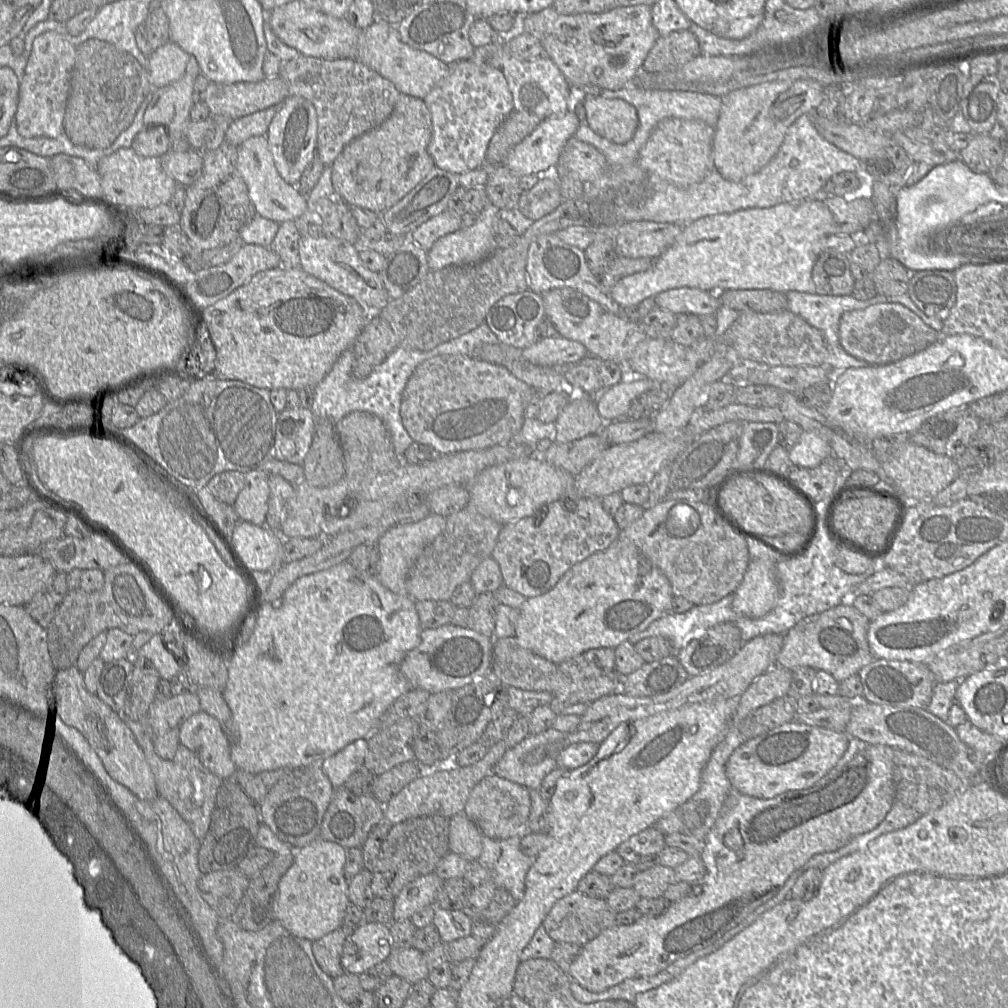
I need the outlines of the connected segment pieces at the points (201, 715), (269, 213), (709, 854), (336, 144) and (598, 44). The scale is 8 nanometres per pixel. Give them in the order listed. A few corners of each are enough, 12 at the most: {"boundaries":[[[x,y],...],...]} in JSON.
{"boundaries":[[[203,710],[179,727],[180,744],[222,780],[237,768],[220,722]],[[266,136],[237,146],[255,213],[294,221],[307,197],[279,175]],[[893,751],[772,799],[732,787],[700,884],[614,925],[567,972],[590,992],[714,943],[814,855],[884,820]],[[300,55],[279,74],[317,114],[331,166],[400,92],[355,59]],[[651,6],[525,14],[570,86],[619,90],[660,34]]]}

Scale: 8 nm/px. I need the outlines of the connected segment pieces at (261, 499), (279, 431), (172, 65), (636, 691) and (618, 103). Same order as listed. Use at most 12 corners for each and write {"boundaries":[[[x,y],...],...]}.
{"boundaries":[[[246,473],[233,504],[240,521],[265,526],[269,475]],[[305,407],[282,410],[274,457],[301,465],[315,420]],[[167,41],[147,58],[153,88],[185,75],[189,54]],[[675,655],[645,662],[620,678],[621,692],[652,697],[689,674]],[[586,95],[586,123],[624,144],[638,127],[636,108],[622,99]]]}

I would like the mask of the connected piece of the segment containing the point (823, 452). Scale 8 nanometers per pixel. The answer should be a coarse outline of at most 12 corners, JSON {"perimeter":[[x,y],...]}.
{"perimeter":[[803,431],[788,452],[792,464],[814,468],[831,455],[829,444]]}

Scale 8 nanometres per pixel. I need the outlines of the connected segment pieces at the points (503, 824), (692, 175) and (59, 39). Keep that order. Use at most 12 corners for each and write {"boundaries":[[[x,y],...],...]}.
{"boundaries":[[[491,773],[463,813],[483,835],[526,830],[527,788]],[[667,118],[639,166],[676,185],[703,179],[714,128]],[[55,31],[35,38],[19,84],[21,136],[55,138],[76,47]]]}

